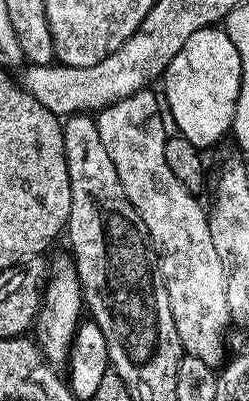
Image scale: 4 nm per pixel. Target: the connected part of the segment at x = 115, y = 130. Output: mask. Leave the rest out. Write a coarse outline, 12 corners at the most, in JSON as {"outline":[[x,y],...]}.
{"outline":[[159,94],[97,114],[185,356],[228,357],[207,210],[164,159]]}

